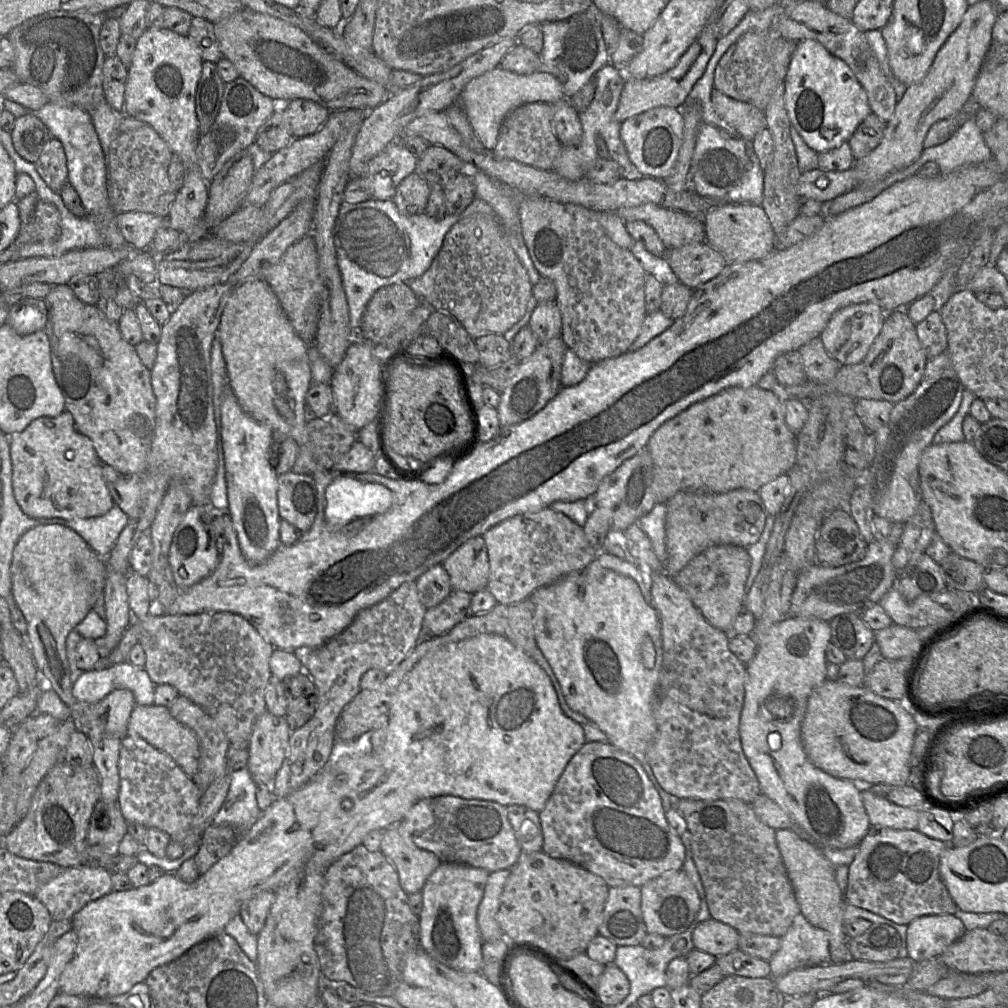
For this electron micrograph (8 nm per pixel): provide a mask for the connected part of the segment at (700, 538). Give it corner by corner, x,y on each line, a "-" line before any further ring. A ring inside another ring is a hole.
748,489
725,493
680,491
668,499
665,505
667,560
664,572
671,578
675,578
697,554
712,545
730,544
747,548
755,544
768,516
759,493

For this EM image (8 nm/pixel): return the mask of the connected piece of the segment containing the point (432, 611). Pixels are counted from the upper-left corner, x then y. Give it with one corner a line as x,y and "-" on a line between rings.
452,590
440,604
427,609
422,630
431,637
450,631
469,615
472,596
472,593

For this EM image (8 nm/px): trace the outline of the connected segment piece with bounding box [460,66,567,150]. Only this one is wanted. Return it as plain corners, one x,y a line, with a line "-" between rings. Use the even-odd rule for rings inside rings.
500,66
471,80
463,89
460,100
474,132
488,150
494,150
502,122
516,107
532,102
554,104
567,98
560,81
552,74
540,70
529,75
520,75

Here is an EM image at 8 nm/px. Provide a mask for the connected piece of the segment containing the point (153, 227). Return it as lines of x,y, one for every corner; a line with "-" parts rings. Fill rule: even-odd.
120,212
115,222
126,243
137,250
150,249
155,233
164,218
146,212

